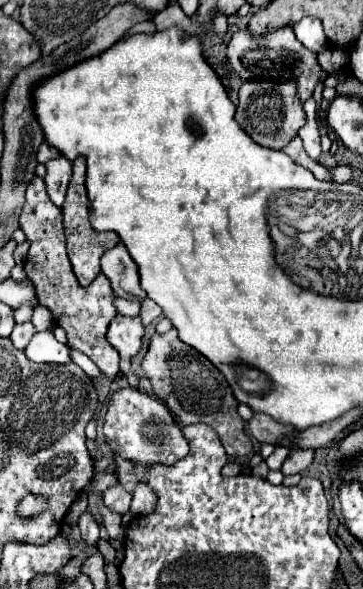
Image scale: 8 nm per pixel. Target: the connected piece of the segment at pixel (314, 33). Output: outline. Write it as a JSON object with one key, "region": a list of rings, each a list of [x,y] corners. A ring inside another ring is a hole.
{"region":[[[305,16],[299,22],[295,22],[295,24],[283,24],[281,28],[285,28],[285,26],[289,26],[295,32],[297,40],[303,46],[307,46],[311,52],[319,54],[321,50],[327,48],[325,34],[323,34],[323,26],[321,26],[321,22],[315,16]]]}

